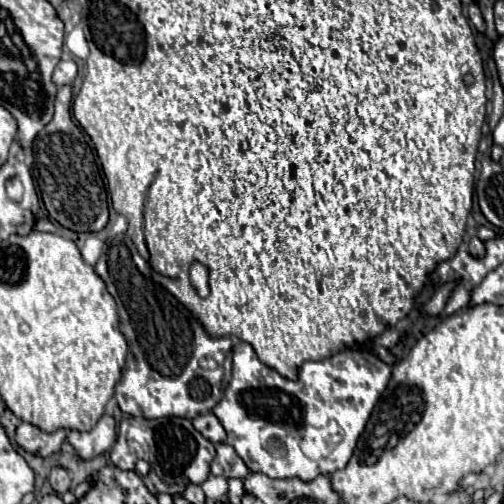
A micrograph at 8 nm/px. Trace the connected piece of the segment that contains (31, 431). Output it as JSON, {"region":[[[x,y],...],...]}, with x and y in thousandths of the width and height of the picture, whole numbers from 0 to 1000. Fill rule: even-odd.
{"region":[[[42,839],[34,847],[34,879],[62,895],[65,903],[77,907],[97,907],[113,899],[129,875],[129,851],[117,851],[109,859],[89,859],[85,851],[62,843],[62,839]]]}

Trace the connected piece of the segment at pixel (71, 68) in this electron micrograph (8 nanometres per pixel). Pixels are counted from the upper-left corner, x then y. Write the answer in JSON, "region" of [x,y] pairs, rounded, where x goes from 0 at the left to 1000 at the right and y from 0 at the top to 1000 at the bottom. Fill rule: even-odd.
{"region":[[[133,117],[133,121],[121,121],[121,125],[109,133],[105,161],[109,161],[113,173],[121,173],[121,169],[141,165],[141,161],[149,157],[149,149],[153,149],[153,129],[149,129],[149,121]]]}

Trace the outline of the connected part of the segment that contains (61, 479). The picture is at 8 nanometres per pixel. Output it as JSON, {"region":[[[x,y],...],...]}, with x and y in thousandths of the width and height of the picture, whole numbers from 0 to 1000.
{"region":[[[105,927],[101,938],[97,938],[97,958],[101,958],[101,966],[105,966],[117,982],[129,978],[129,974],[137,970],[137,962],[141,962],[141,950],[137,950],[133,931],[125,931],[125,927]]]}

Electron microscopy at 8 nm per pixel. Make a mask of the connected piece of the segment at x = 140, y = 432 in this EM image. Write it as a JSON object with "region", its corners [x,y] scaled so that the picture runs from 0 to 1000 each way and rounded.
{"region":[[[248,827],[236,839],[232,875],[220,891],[220,919],[240,931],[264,931],[268,911],[288,911],[300,923],[300,938],[284,946],[300,978],[363,978],[371,958],[399,958],[415,946],[415,923],[427,907],[427,887],[407,871],[379,839],[363,827],[327,827],[327,831],[264,831]]]}

